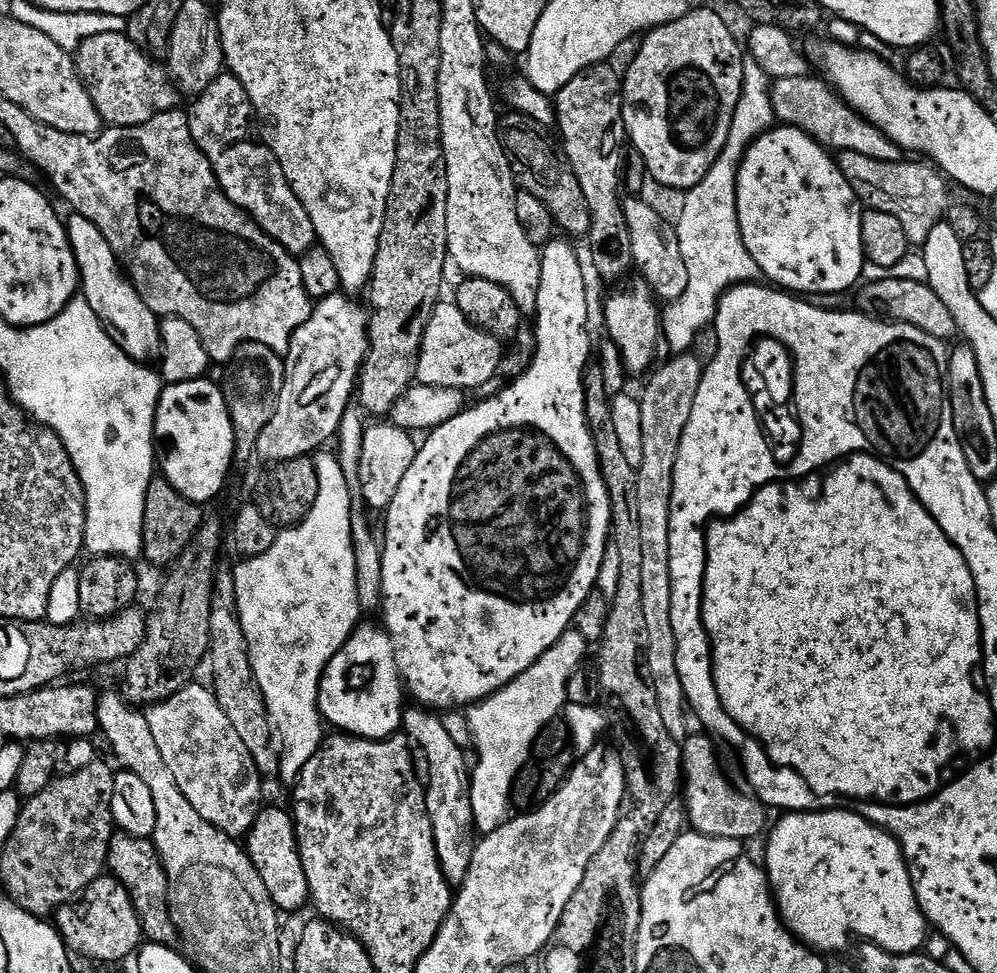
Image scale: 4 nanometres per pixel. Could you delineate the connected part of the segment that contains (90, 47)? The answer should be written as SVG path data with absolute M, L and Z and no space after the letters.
M124 32L98 34L98 38L88 38L74 53L76 70L101 121L113 128L136 128L150 122L163 112L177 107L178 93L165 69L160 68L155 59L146 53Z

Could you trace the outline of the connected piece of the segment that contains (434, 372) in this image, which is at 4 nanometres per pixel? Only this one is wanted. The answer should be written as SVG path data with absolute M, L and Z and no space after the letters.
M455 302L437 304L428 323L420 357L416 359L416 380L425 388L449 388L467 393L468 388L480 388L496 376L500 368L501 341L481 331L458 310Z

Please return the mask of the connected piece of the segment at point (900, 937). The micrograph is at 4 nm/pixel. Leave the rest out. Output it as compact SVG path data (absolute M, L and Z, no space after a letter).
M847 810L790 812L781 817L776 829L772 828L766 836L766 875L785 928L801 944L820 954L829 954L842 951L851 936L861 936L861 941L877 944L895 956L923 949L924 931L929 931L930 925L916 901L904 852L890 833Z

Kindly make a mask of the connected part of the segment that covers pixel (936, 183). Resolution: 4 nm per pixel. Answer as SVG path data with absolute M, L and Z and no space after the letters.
M853 152L839 153L838 163L846 182L850 182L861 205L874 212L894 214L894 218L902 222L902 230L906 230L909 245L924 245L926 238L930 238L930 230L934 230L934 226L945 219L950 207L950 184L935 167L924 162L878 162Z

